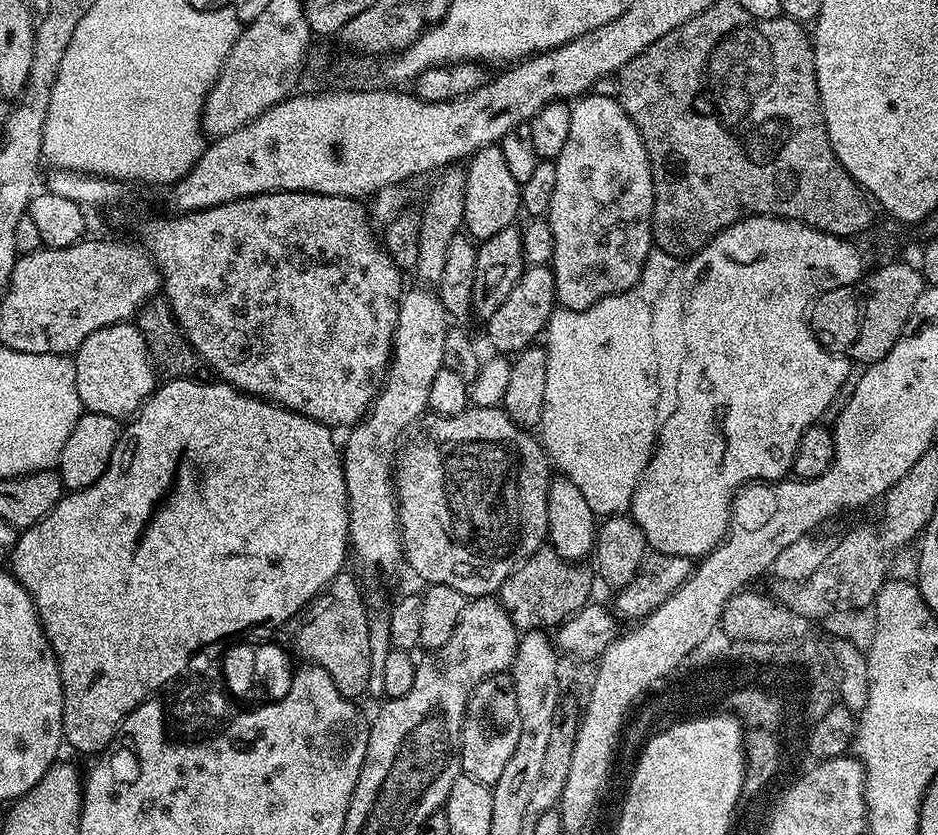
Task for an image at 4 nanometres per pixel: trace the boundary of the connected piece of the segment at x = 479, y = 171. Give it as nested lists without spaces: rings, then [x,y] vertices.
[[[491,144],[482,150],[478,150],[467,161],[465,171],[465,210],[463,227],[467,235],[473,241],[479,242],[486,238],[494,238],[498,230],[506,230],[517,223],[516,215],[521,215],[522,205],[520,203],[520,184],[514,182],[510,175],[510,169],[506,166],[506,157],[502,155],[499,144]]]

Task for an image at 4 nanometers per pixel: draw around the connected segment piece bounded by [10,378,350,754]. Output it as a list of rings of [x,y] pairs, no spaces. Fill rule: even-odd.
[[[193,378],[191,380],[170,380],[161,383],[153,391],[152,395],[144,401],[144,405],[136,413],[135,417],[129,419],[123,425],[118,442],[114,446],[114,454],[110,458],[102,478],[98,478],[98,482],[94,482],[90,486],[69,491],[61,496],[54,506],[54,510],[50,510],[50,514],[46,514],[46,518],[42,518],[42,522],[23,529],[17,535],[16,545],[12,547],[10,571],[15,576],[16,581],[31,594],[32,600],[36,603],[36,612],[40,616],[40,625],[44,628],[44,637],[48,639],[48,645],[52,647],[52,652],[56,655],[56,662],[60,666],[60,681],[64,691],[64,713],[62,714],[62,722],[64,723],[63,743],[67,747],[69,744],[76,752],[93,752],[93,754],[103,752],[112,743],[113,738],[116,737],[121,722],[137,706],[144,703],[149,696],[157,695],[165,684],[171,684],[177,676],[181,676],[188,663],[192,661],[193,656],[197,655],[201,650],[215,645],[217,642],[224,642],[229,638],[236,638],[241,634],[247,633],[244,631],[247,628],[254,627],[255,624],[268,624],[273,620],[276,624],[286,623],[285,625],[287,625],[289,621],[299,616],[301,610],[317,596],[320,589],[327,586],[345,567],[344,555],[349,555],[350,552],[350,541],[348,538],[348,491],[346,490],[342,452],[338,447],[338,440],[336,444],[335,438],[332,437],[334,435],[333,429],[327,424],[319,424],[316,420],[306,418],[297,412],[291,412],[289,408],[281,408],[279,404],[262,400],[259,396],[250,396],[246,392],[239,392],[231,384],[223,382],[199,384],[200,382],[199,379]]]

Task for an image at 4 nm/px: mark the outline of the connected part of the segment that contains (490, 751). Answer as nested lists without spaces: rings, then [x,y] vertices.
[[[496,672],[478,682],[474,694],[470,694],[460,731],[460,767],[463,775],[489,786],[498,782],[518,744],[519,728],[518,705],[511,675]]]

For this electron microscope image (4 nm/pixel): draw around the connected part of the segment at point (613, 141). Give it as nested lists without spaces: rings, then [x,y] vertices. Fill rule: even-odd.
[[[592,92],[579,97],[571,107],[570,134],[562,146],[562,154],[558,154],[554,161],[556,165],[556,185],[554,186],[554,198],[550,202],[546,218],[550,222],[550,230],[554,230],[554,258],[550,265],[554,274],[554,286],[556,294],[555,303],[562,308],[570,310],[586,310],[594,306],[602,298],[610,298],[614,294],[622,294],[630,290],[640,281],[642,270],[646,266],[646,258],[652,252],[654,241],[652,238],[652,211],[654,210],[654,182],[652,181],[652,167],[646,154],[646,146],[625,110],[615,98],[604,97]]]

